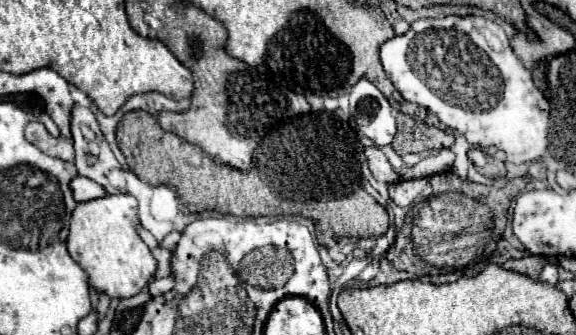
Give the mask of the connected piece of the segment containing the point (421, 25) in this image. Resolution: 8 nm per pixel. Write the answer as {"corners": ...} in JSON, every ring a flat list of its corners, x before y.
{"corners":[[443,16,443,18,419,18,411,28,381,44,381,64,391,78,393,86,407,102,415,102,433,112,445,126,461,132,473,146,495,146,507,154,513,164,539,160,547,146,549,134,549,110,551,90,541,90,533,82,529,68,521,64,513,52,505,30,483,16]]}

